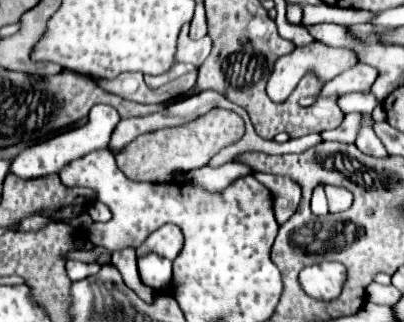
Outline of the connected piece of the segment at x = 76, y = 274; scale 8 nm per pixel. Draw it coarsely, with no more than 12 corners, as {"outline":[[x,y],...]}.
{"outline":[[67,260],[67,276],[83,280],[99,272],[99,264]]}

